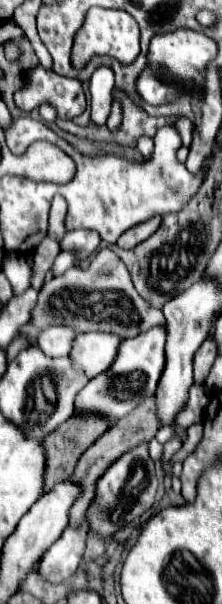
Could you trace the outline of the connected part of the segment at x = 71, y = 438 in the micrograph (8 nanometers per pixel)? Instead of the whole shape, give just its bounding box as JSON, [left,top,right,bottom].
[43,414,109,492]

